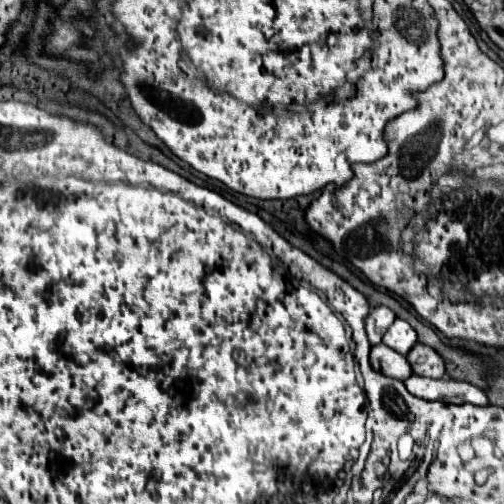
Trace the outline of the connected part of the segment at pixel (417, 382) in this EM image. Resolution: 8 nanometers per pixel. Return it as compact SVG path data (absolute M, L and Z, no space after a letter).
M411 375L405 381L409 393L427 399L427 401L441 401L441 403L471 403L471 405L489 405L489 399L483 389L455 379L429 379L421 375Z

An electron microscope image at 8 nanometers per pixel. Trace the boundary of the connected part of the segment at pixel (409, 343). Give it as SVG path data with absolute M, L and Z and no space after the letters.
M395 319L391 329L387 329L387 333L383 335L383 343L395 351L407 355L409 349L417 343L417 331L407 321Z

